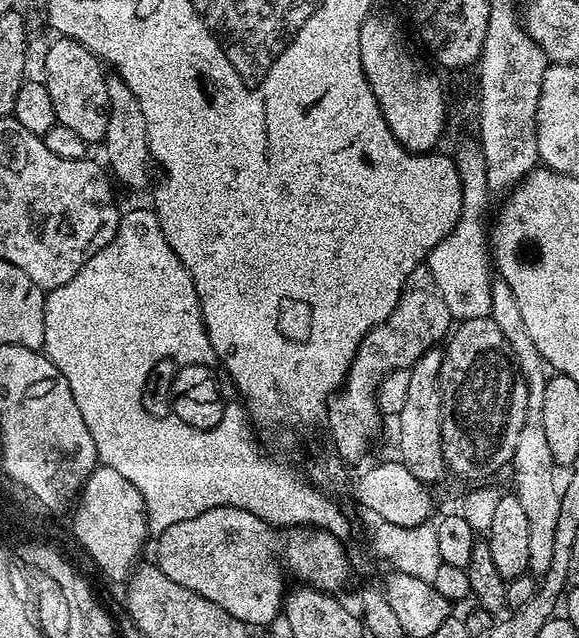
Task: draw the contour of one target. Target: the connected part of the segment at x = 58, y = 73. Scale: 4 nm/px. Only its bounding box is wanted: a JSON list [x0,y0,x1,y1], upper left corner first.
[42,38,108,146]

